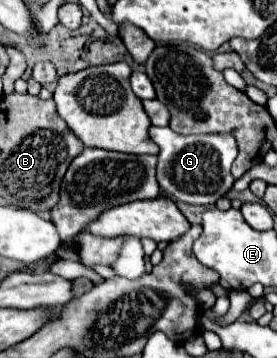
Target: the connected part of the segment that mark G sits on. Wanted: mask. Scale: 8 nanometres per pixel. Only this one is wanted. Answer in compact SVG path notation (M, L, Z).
M150 127L150 137L160 147L156 179L170 197L190 205L214 205L220 197L226 197L234 185L230 173L236 159L236 139L230 133L212 135L180 135L170 127Z

